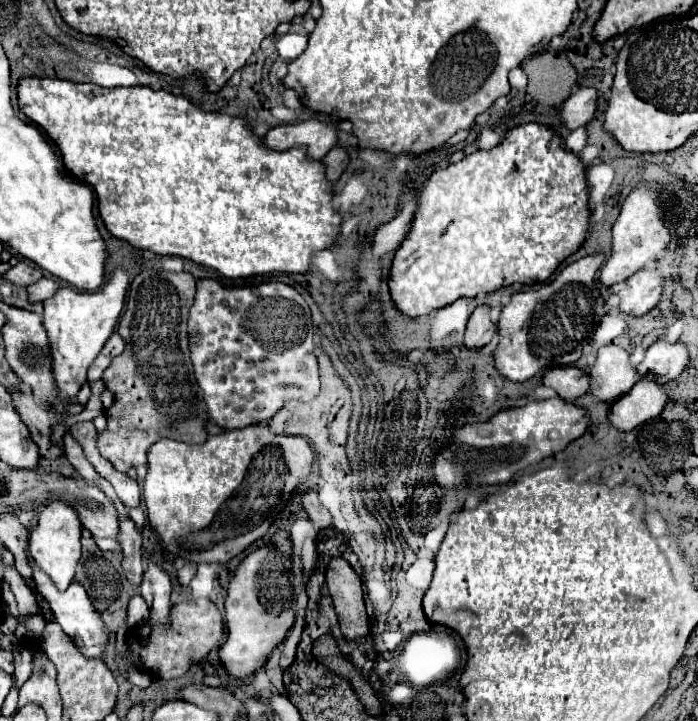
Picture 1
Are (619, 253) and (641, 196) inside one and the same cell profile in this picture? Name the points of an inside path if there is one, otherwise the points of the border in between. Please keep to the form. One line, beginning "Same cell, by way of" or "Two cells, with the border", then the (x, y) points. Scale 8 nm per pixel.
Same cell, by way of (633, 228)

